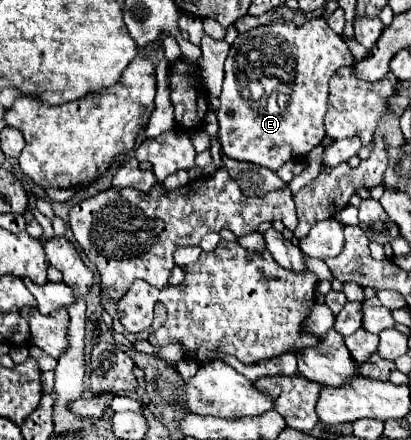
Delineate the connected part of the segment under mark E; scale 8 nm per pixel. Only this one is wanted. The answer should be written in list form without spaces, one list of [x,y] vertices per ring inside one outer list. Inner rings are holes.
[[[313,18],[303,26],[295,26],[293,22],[275,22],[269,26],[259,26],[255,30],[249,30],[241,36],[241,42],[235,40],[231,44],[229,56],[225,60],[225,82],[221,92],[221,106],[217,110],[219,120],[219,138],[223,144],[223,154],[239,160],[239,162],[251,162],[257,166],[265,166],[269,170],[279,170],[289,160],[305,158],[315,146],[321,144],[325,138],[323,118],[327,110],[327,82],[341,66],[351,66],[353,56],[347,48],[347,44],[341,40],[339,34],[335,34],[323,18]],[[263,48],[271,48],[275,56],[285,56],[285,72],[289,74],[289,80],[285,84],[277,86],[275,92],[269,96],[263,96],[261,100],[253,98],[253,76],[261,74],[261,60],[249,62],[249,56],[273,56],[273,54],[261,54]]]

